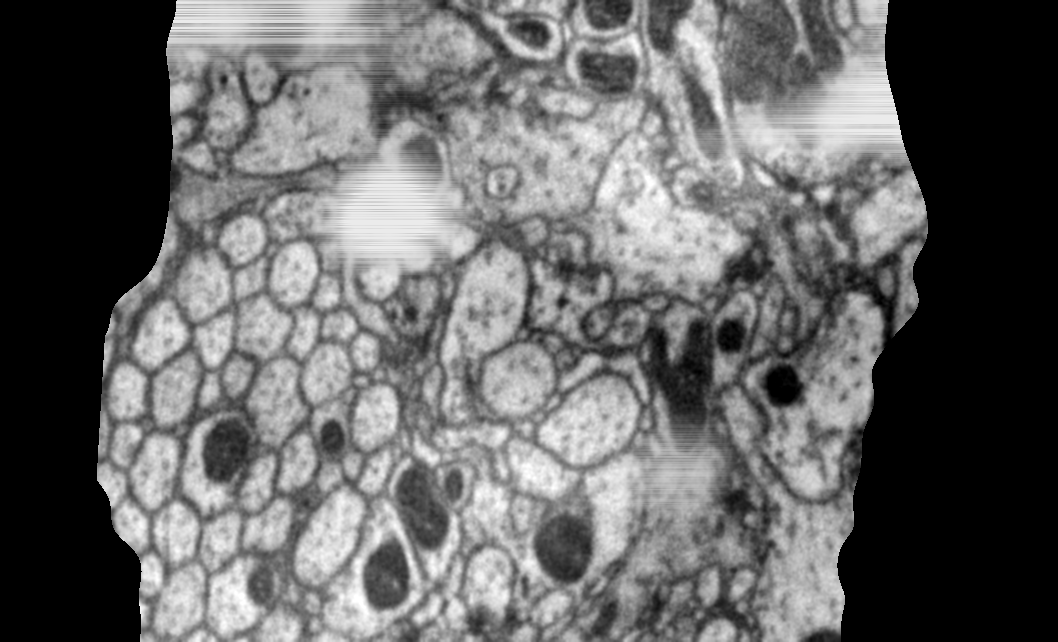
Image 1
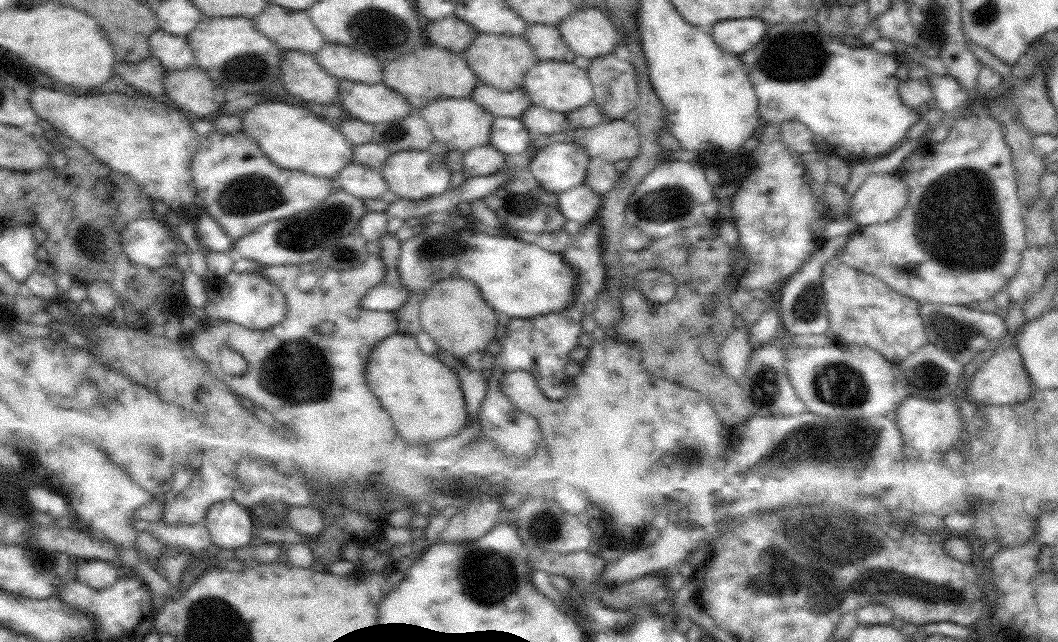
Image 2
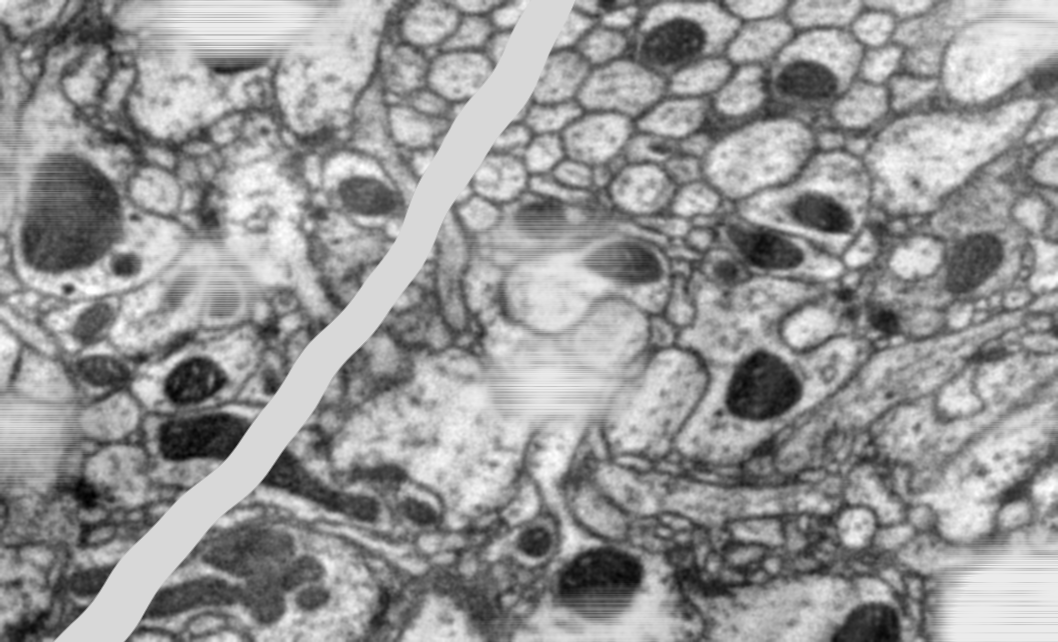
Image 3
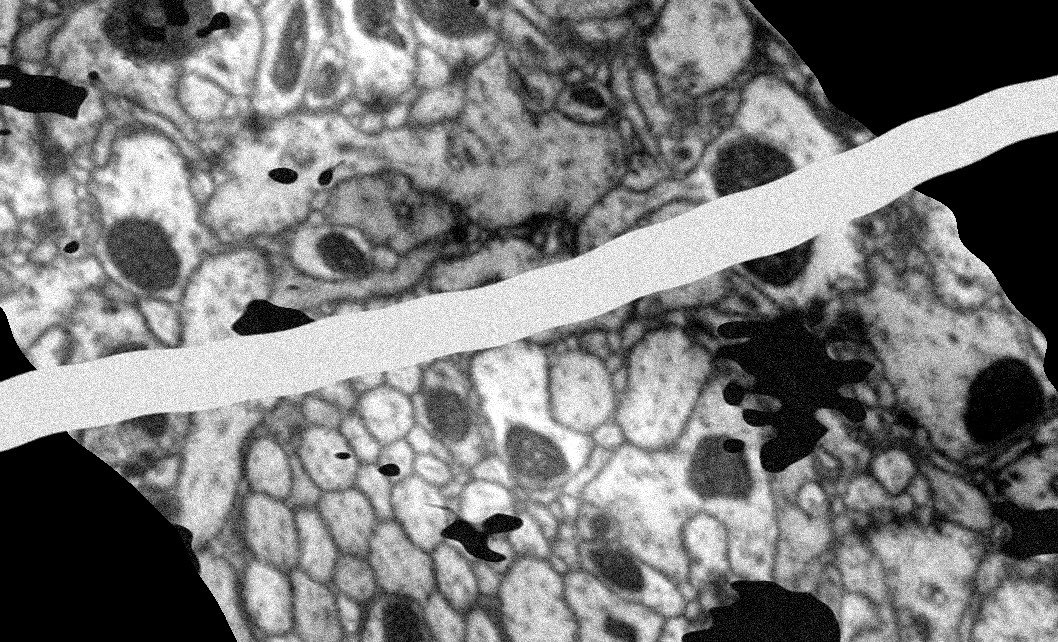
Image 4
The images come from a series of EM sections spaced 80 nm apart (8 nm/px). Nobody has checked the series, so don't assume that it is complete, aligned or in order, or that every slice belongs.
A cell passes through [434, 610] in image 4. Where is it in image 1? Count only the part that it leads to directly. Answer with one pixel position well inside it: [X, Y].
[256, 491]

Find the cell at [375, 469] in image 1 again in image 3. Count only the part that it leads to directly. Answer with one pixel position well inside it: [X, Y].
[695, 199]

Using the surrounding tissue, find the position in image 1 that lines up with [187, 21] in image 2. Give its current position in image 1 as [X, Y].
[210, 633]

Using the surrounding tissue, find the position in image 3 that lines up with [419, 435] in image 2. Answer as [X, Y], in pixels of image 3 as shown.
[644, 447]

